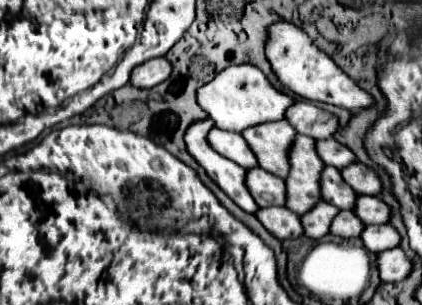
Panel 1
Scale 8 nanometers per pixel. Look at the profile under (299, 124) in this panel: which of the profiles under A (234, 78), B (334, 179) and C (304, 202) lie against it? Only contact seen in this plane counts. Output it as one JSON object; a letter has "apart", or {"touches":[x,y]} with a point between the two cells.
{"A":{"touches":[288,107]},"B":"apart","C":{"touches":[307,135]}}

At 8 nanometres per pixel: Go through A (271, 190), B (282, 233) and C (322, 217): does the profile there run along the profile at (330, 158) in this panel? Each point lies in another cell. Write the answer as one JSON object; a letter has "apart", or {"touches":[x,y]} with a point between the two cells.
{"A":"apart","B":"apart","C":"apart"}

